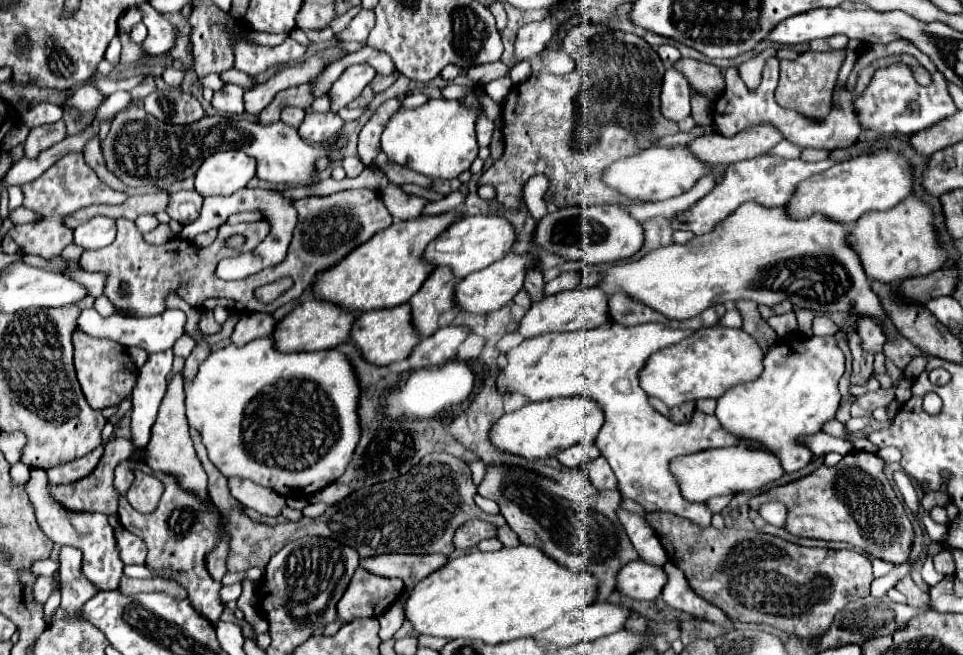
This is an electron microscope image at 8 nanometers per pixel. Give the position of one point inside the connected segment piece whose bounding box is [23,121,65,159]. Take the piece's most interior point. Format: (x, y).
(40, 138)

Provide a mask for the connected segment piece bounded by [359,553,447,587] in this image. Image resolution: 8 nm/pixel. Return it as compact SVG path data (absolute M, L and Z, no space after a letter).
M375 555L359 561L359 567L367 569L379 577L399 577L407 587L413 587L423 577L429 577L433 571L447 563L445 555Z

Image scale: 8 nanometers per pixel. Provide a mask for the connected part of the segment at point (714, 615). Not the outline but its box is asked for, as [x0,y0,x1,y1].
[661,563,735,631]

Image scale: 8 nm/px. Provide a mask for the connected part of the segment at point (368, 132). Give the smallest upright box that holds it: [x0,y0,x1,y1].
[359,99,399,167]

